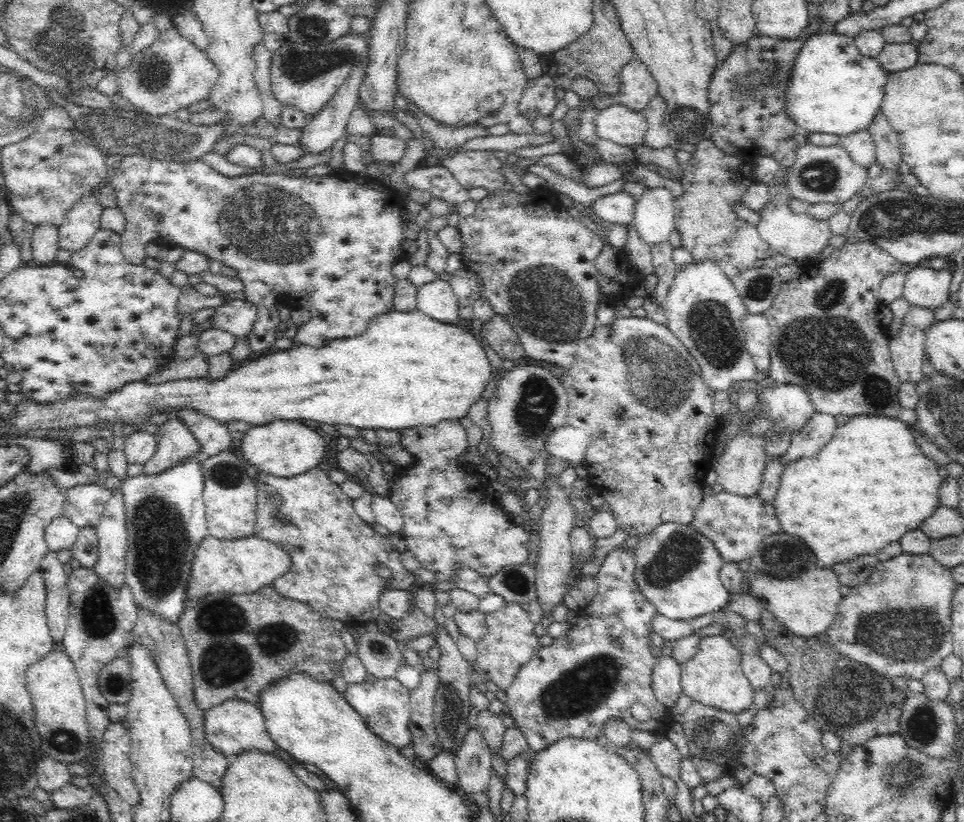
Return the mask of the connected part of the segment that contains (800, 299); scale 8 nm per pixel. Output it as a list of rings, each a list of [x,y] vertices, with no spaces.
[[[859,240],[856,243],[846,243],[846,245],[840,249],[834,249],[831,255],[823,262],[820,262],[818,266],[808,268],[808,270],[801,272],[800,276],[797,278],[782,283],[780,292],[776,295],[772,306],[766,310],[766,312],[763,312],[771,328],[770,366],[768,368],[768,376],[777,384],[800,385],[809,394],[812,404],[815,406],[815,412],[821,412],[832,416],[844,414],[844,416],[848,416],[848,418],[860,415],[898,418],[899,412],[902,409],[900,399],[897,395],[901,380],[897,377],[889,351],[890,334],[884,332],[882,326],[880,326],[880,323],[876,320],[876,316],[878,316],[878,310],[880,310],[883,305],[878,298],[880,280],[888,274],[893,274],[903,269],[905,269],[905,267],[892,258],[892,255],[889,255],[888,252],[882,250],[875,244]]]

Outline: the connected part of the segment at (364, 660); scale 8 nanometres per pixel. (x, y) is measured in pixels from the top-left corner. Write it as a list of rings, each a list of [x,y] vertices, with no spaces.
[[[382,631],[359,634],[356,645],[356,657],[372,681],[395,678],[398,668],[405,664],[398,642]]]

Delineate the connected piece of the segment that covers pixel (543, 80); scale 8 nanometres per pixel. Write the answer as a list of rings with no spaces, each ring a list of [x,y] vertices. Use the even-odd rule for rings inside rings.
[[[543,74],[541,77],[528,79],[519,102],[519,114],[523,114],[531,121],[538,116],[548,116],[556,106],[557,98],[554,95],[557,85]]]

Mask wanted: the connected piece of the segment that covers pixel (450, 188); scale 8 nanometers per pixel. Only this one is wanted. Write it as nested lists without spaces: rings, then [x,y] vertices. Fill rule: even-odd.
[[[442,164],[408,170],[404,174],[404,180],[410,188],[427,190],[434,198],[446,200],[449,206],[458,206],[470,198],[468,191]]]

